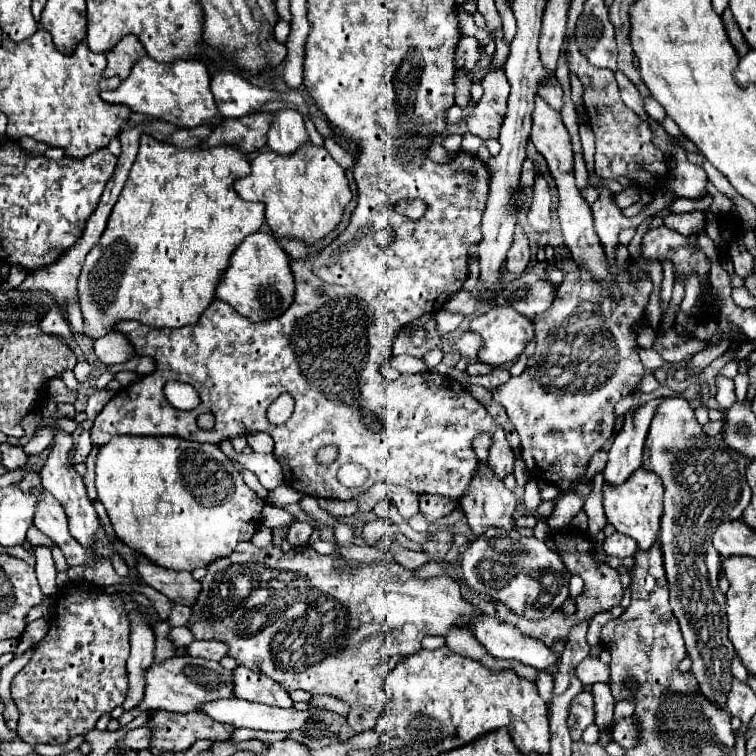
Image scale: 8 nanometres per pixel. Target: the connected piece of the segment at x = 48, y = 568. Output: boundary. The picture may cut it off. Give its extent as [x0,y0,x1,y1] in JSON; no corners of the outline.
[34,546,56,596]

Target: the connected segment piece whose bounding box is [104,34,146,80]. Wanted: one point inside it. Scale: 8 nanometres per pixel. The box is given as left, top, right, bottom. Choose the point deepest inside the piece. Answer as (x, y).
(120, 59)

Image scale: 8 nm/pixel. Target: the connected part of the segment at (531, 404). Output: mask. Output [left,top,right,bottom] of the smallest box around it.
[492,187,677,500]

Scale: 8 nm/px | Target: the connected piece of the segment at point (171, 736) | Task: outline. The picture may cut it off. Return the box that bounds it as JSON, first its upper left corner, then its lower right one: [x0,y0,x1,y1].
[148,710,234,752]

